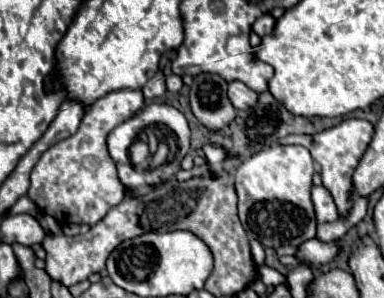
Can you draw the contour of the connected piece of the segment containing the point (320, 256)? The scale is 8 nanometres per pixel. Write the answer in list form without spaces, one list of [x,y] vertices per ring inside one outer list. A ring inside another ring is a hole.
[[[310,239],[300,245],[296,257],[316,265],[324,265],[324,263],[330,263],[336,257],[336,253],[338,253],[336,243],[322,243],[318,239]]]

